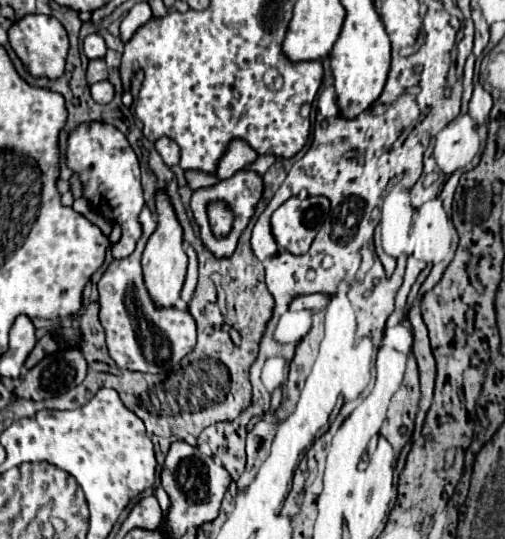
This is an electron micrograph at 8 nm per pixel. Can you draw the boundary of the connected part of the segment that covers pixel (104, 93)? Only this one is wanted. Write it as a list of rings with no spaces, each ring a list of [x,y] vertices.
[[[100,81],[100,83],[94,83],[94,85],[90,87],[90,93],[92,93],[92,99],[94,99],[96,103],[106,105],[106,103],[110,103],[112,97],[114,97],[114,87],[112,87],[110,81]]]

